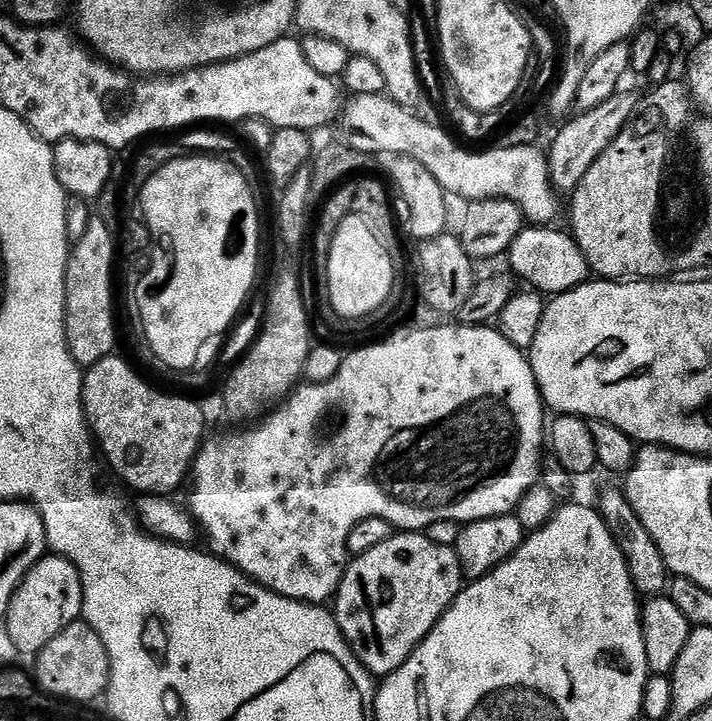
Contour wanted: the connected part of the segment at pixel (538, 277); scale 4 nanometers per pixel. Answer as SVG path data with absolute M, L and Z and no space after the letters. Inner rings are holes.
M528 226L518 234L506 253L506 261L537 293L549 297L569 292L589 279L590 269L580 247L567 231L559 232L556 226Z

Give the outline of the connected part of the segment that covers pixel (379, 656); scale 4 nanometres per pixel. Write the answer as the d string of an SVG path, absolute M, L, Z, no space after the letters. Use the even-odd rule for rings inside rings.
M397 531L382 546L366 550L366 554L355 557L345 567L344 577L334 597L336 624L360 664L373 677L383 678L398 670L410 658L410 654L434 630L442 614L452 605L466 583L462 558L451 543L439 544L423 531Z

